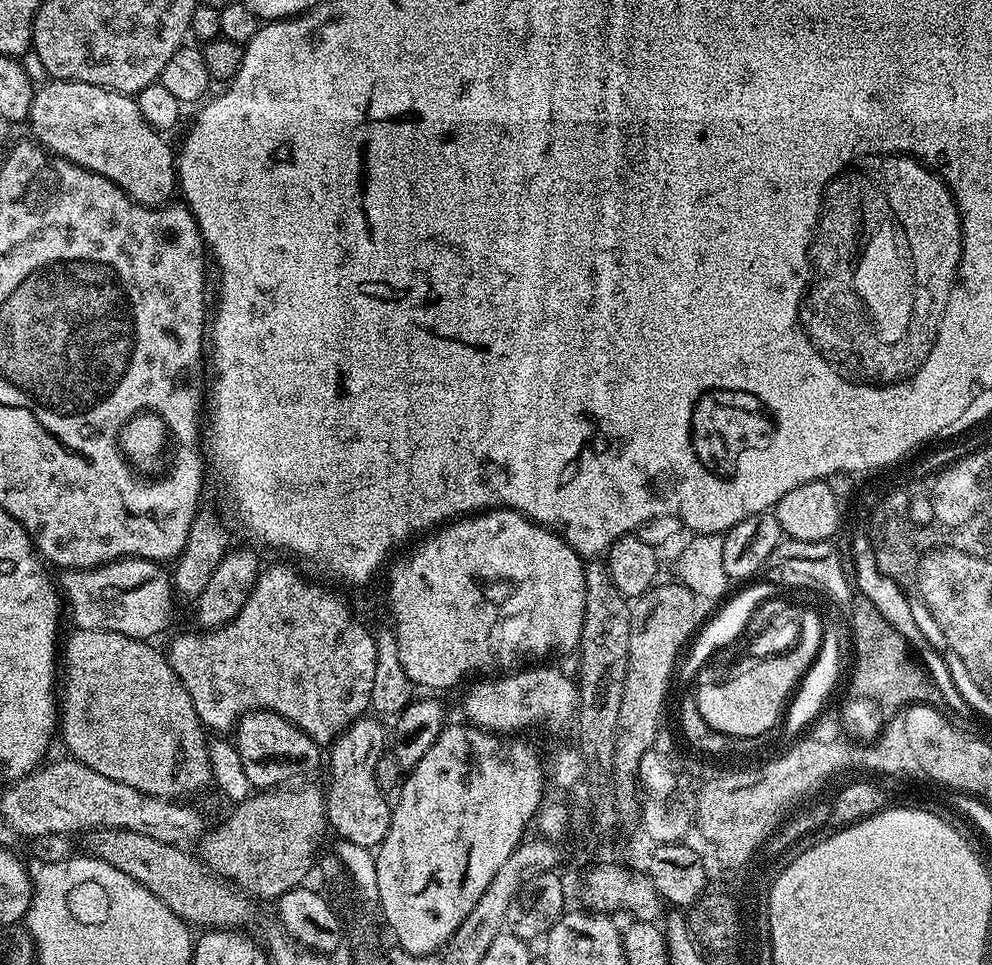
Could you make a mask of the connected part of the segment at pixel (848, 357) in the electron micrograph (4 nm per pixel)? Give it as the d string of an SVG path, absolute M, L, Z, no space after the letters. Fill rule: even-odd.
M885 154L865 156L851 166L836 168L836 172L824 180L820 204L816 204L816 221L812 232L808 232L808 248L804 248L804 288L800 288L794 326L805 338L808 349L820 360L826 359L832 376L845 378L848 373L868 382L870 374L888 376L888 370L882 374L882 360L888 356L880 344L888 342L888 336L900 336L904 332L906 324L902 324L902 314L940 312L940 308L944 308L944 296L948 296L948 288L955 284L958 275L961 243L956 201L943 180L919 160L903 154ZM870 316L880 316L880 326L878 330L874 326L872 338Z

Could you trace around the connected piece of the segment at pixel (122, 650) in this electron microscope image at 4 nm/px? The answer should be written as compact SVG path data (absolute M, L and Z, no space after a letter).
M76 628L63 641L64 644L64 685L58 688L58 736L64 739L64 744L68 747L67 755L71 759L82 762L90 766L90 770L98 770L106 778L114 778L114 782L122 782L122 786L134 786L147 796L157 796L163 800L183 801L186 796L192 796L195 792L200 792L204 787L213 783L210 758L208 750L210 745L206 735L206 729L201 724L198 714L194 710L194 702L190 702L190 694L186 694L186 686L174 674L170 666L167 655L155 648L155 643L147 640L135 640L126 634L114 634L113 632L95 632L85 628Z

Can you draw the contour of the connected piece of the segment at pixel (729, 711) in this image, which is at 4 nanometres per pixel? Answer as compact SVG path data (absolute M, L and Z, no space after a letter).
M812 606L806 607L804 615L803 637L800 648L792 652L792 656L780 656L780 660L767 660L758 666L747 666L737 676L724 680L721 684L704 684L697 688L694 699L698 706L698 714L727 736L753 738L768 732L781 723L786 705L796 690L796 685L806 674L806 670L814 662L820 649L823 637L822 616Z

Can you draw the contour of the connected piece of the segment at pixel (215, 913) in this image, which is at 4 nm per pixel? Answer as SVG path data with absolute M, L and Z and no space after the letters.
M93 828L91 832L83 833L82 840L86 847L87 855L95 856L97 860L106 862L114 866L114 870L122 870L130 878L134 878L150 894L154 894L162 901L173 914L185 924L195 926L197 924L200 930L215 930L217 928L227 928L229 930L240 930L252 920L256 908L253 897L243 892L233 883L213 872L208 865L204 863L199 855L191 856L191 851L185 850L178 844L167 844L158 842L158 838L149 838L146 834L134 834L132 830L118 830L117 828Z

